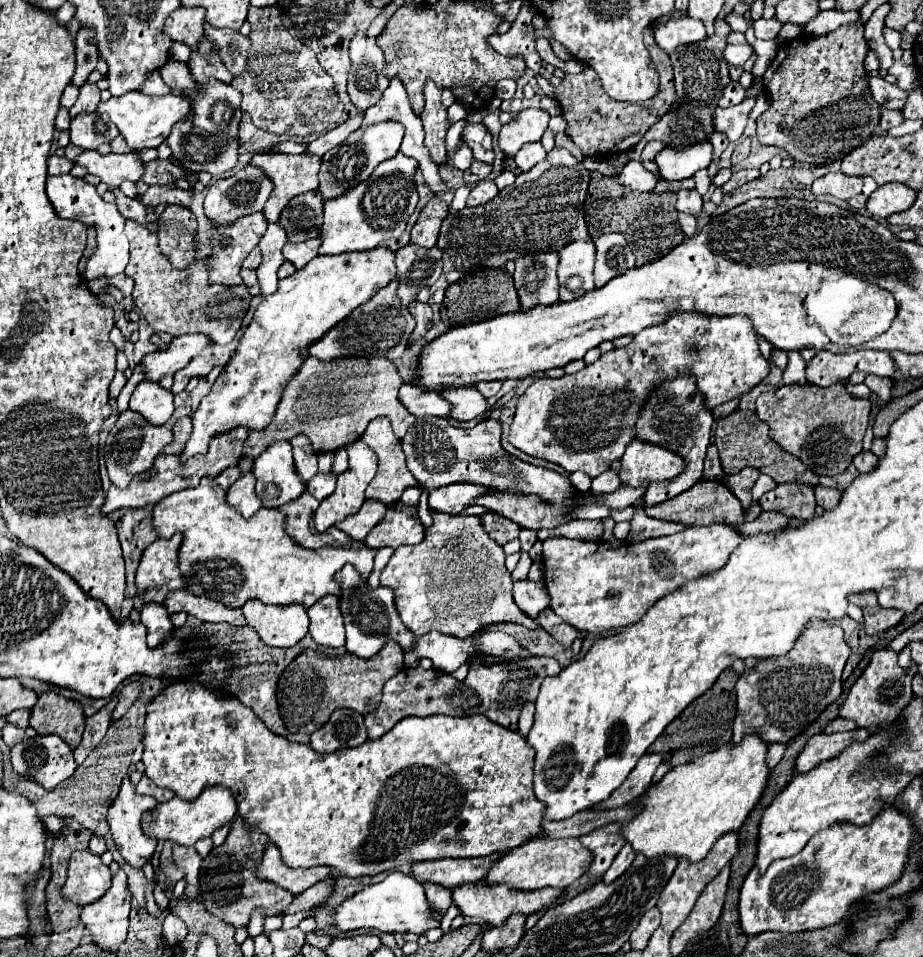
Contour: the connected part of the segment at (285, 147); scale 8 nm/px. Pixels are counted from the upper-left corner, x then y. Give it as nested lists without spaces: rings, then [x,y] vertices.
[[[280,142],[272,148],[272,152],[288,152],[288,154],[302,154],[306,144],[296,144],[296,142]]]

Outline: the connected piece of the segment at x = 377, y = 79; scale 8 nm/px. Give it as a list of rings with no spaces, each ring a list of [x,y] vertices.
[[[356,32],[350,42],[350,60],[348,94],[358,110],[366,110],[380,100],[380,92],[388,86],[384,74],[386,58],[382,48],[376,44],[376,38],[368,36],[368,32]]]

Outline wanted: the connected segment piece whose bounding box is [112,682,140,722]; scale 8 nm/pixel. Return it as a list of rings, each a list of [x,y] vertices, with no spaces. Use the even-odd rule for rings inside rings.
[[[130,682],[130,684],[126,684],[122,688],[122,692],[118,694],[118,706],[112,712],[112,722],[120,720],[128,712],[128,708],[134,704],[134,700],[138,698],[138,694],[140,694],[140,684],[138,682]]]

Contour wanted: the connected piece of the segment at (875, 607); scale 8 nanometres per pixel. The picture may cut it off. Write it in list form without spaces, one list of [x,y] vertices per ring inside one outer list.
[[[860,592],[860,594],[852,594],[848,596],[848,602],[856,604],[862,608],[864,614],[864,630],[866,634],[878,634],[878,632],[886,632],[888,628],[896,626],[904,612],[902,610],[888,610],[882,608],[878,604],[876,592]]]

